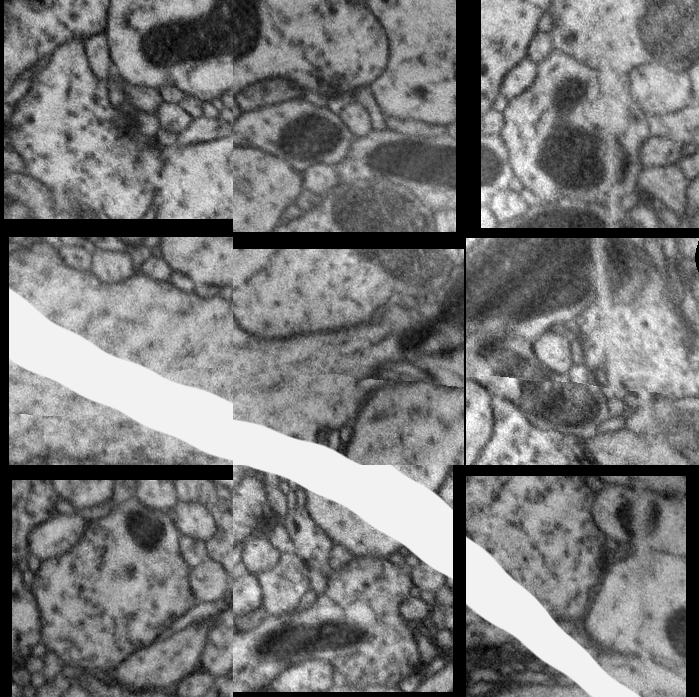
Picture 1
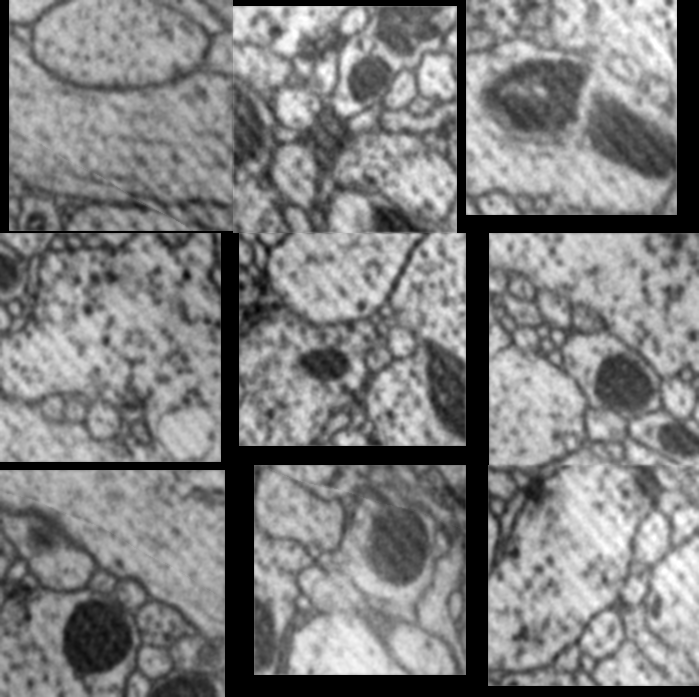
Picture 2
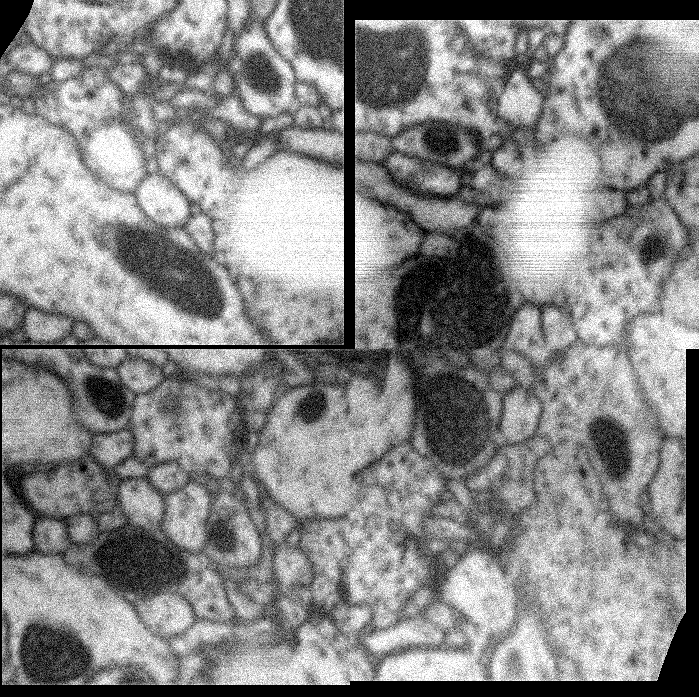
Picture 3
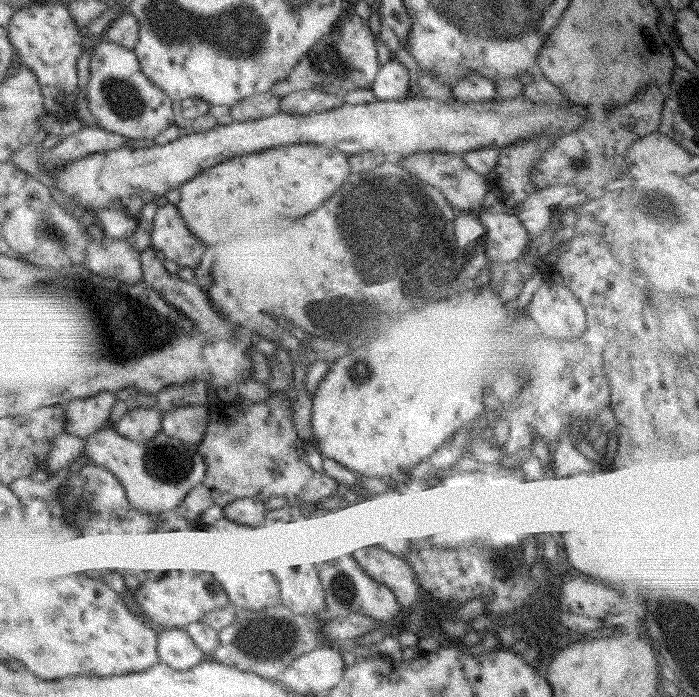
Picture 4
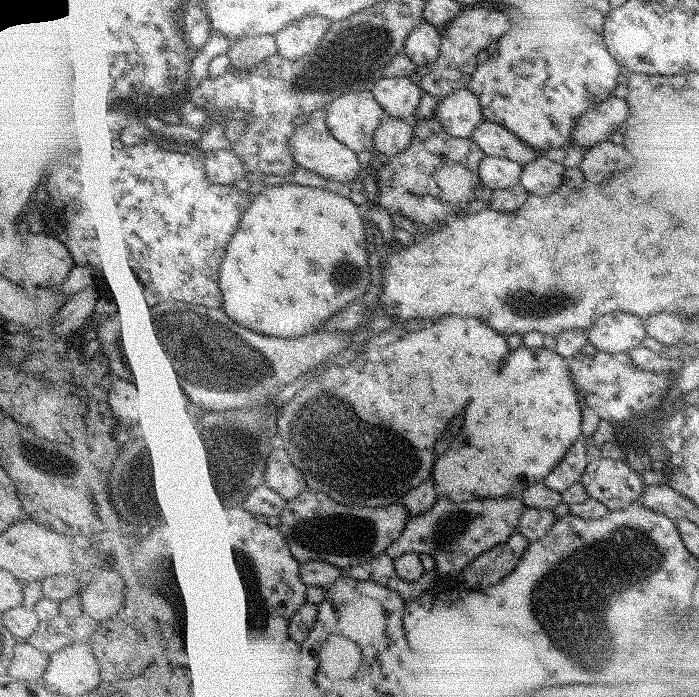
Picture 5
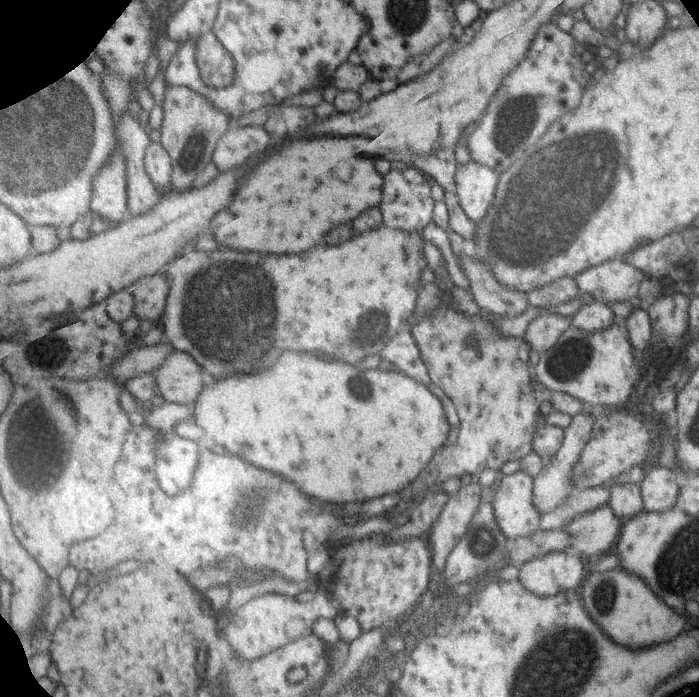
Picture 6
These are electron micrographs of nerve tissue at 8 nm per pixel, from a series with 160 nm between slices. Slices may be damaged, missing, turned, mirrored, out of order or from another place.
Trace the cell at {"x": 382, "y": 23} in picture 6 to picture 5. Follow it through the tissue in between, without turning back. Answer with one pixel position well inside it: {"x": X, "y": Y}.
{"x": 613, "y": 482}

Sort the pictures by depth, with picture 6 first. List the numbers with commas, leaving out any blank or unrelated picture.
6, 4, 3, 5, 1, 2

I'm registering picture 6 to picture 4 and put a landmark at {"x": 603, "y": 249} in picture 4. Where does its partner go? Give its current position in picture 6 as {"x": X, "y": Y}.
{"x": 108, "y": 450}

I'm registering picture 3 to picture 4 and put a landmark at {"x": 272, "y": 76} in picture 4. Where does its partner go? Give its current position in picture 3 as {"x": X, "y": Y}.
{"x": 403, "y": 127}

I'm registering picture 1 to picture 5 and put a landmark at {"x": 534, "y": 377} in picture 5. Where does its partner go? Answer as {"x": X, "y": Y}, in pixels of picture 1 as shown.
{"x": 214, "y": 247}

